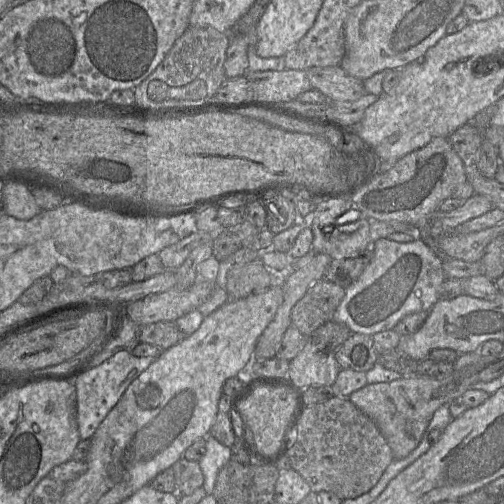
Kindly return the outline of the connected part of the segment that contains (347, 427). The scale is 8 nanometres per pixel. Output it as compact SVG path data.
M336 396L304 409L287 456L312 492L333 492L342 501L370 491L394 459L375 422L348 398Z

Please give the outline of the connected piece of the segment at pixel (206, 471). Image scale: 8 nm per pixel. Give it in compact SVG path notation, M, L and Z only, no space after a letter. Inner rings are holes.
M210 433L203 438L206 441L206 451L198 463L204 475L203 488L207 495L213 495L218 473L231 460L232 451Z

